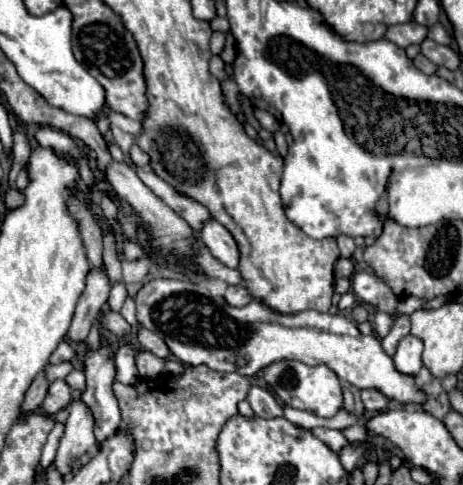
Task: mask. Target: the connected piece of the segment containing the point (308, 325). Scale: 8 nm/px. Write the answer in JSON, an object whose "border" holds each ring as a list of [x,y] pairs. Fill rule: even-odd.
{"border":[[[150,280],[142,286],[142,290],[136,294],[134,302],[138,300],[138,322],[146,326],[148,330],[162,336],[162,340],[168,344],[168,350],[184,364],[188,366],[208,366],[222,372],[240,372],[242,376],[254,376],[258,370],[262,370],[266,364],[278,362],[278,360],[300,360],[310,366],[324,364],[330,370],[336,372],[336,376],[356,388],[374,388],[380,390],[390,400],[396,400],[400,404],[424,404],[424,390],[416,386],[414,376],[402,374],[394,368],[392,358],[382,350],[380,340],[376,336],[364,336],[356,328],[356,324],[342,314],[324,314],[316,310],[302,310],[296,314],[284,314],[268,308],[262,300],[254,298],[250,304],[242,308],[232,308],[222,296],[210,294],[204,286],[192,284],[192,282],[180,282],[180,280]]]}

